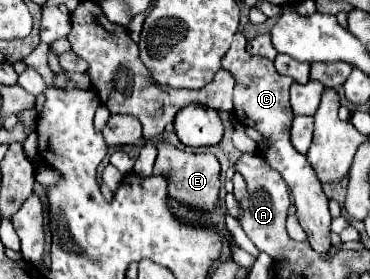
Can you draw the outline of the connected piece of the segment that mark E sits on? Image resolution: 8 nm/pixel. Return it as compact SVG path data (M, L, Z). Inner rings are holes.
M169 143L157 145L157 159L153 175L163 175L169 179L169 195L177 201L185 201L193 207L199 207L203 211L211 211L217 207L217 195L219 195L219 161L211 153L185 153L175 149Z

